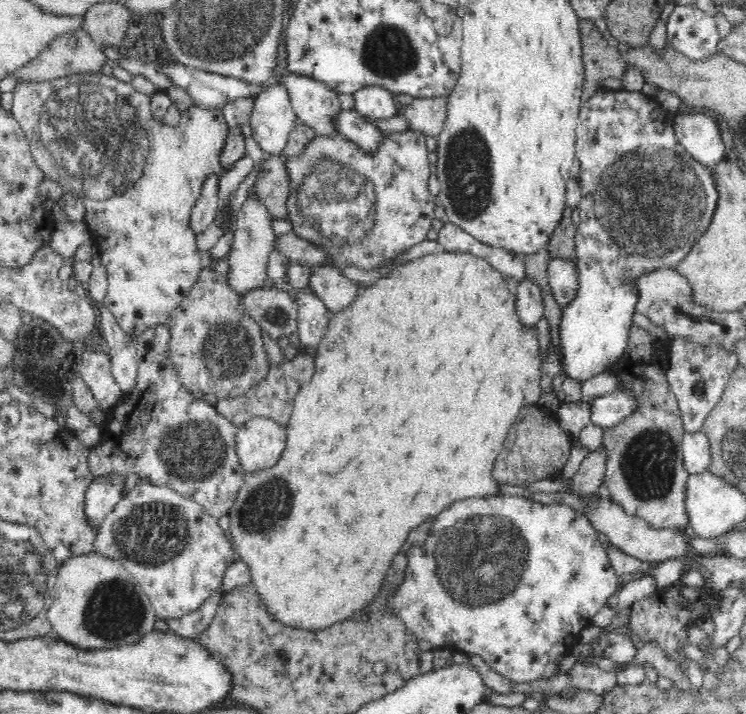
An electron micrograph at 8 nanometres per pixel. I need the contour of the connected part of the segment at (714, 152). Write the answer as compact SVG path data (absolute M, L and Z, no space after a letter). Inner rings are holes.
M684 111L674 117L673 129L682 148L708 169L726 155L726 147L713 116Z

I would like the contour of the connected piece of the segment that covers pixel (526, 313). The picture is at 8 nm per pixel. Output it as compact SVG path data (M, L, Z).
M530 277L518 280L517 311L522 322L536 324L544 312L543 288Z

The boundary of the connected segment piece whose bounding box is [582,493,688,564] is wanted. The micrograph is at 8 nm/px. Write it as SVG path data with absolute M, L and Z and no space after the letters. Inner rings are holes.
M598 493L588 495L582 504L582 515L590 521L604 545L616 546L628 556L634 556L652 564L670 558L684 558L687 556L685 530L680 529L652 529L640 518L631 517L626 511L611 499L602 498Z

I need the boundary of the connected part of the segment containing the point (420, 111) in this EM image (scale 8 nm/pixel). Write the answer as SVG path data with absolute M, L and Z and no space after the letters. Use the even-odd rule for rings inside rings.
M447 97L417 98L402 108L414 130L426 136L438 136L446 120Z

